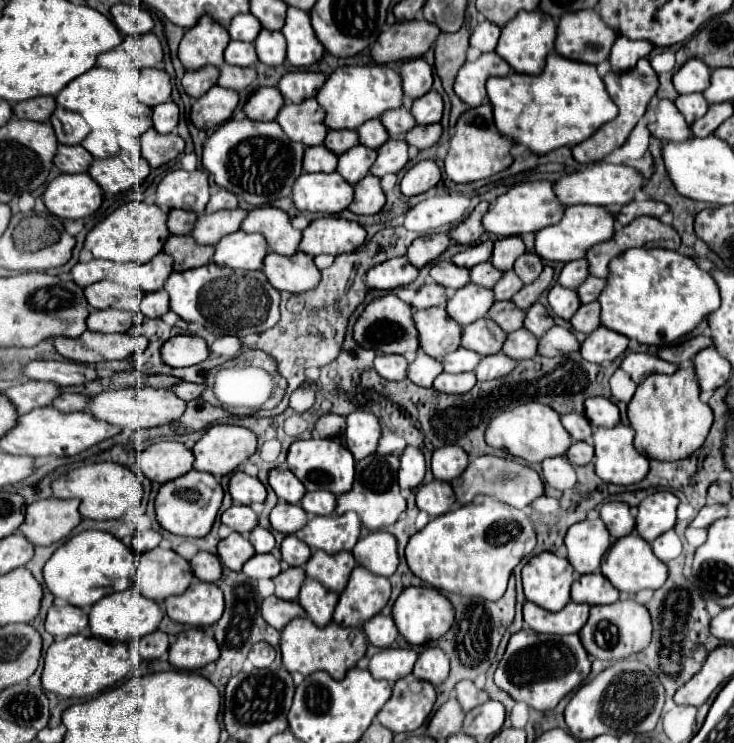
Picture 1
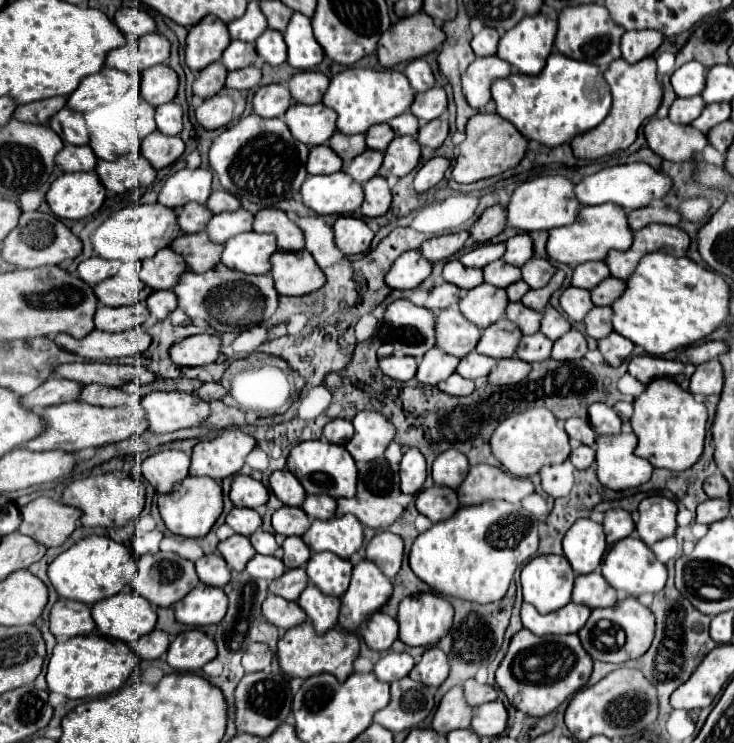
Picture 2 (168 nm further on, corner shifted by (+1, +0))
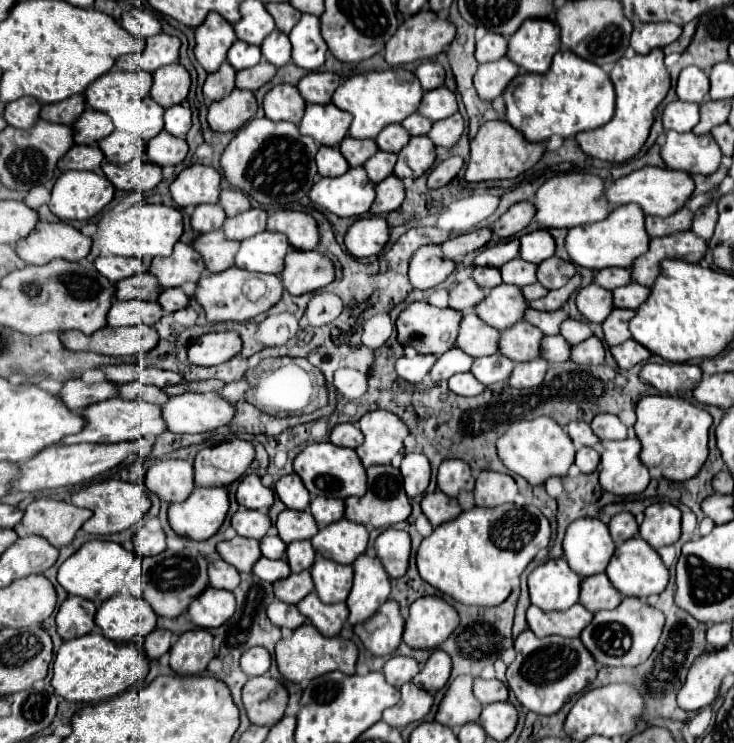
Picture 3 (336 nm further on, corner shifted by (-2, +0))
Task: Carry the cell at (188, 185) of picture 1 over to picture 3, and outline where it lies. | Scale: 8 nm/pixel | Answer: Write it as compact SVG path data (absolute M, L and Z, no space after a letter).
M193 164L171 184L171 196L179 208L219 202L221 174L213 166Z

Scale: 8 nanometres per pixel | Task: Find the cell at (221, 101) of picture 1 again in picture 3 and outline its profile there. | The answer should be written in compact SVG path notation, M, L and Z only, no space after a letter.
M235 88L223 100L217 100L209 106L207 122L215 132L235 132L245 122L249 122L257 112L257 102L253 92Z

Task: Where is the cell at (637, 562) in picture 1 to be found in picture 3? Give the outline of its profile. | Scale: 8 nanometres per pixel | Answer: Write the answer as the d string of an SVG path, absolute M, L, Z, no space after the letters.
M631 538L615 548L615 554L607 566L607 576L611 584L621 592L621 596L637 596L637 598L661 594L669 582L667 566L643 538Z

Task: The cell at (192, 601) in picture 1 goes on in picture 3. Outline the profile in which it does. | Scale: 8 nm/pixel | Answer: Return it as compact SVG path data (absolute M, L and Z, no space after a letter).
M207 586L187 608L191 622L199 628L217 628L235 612L235 596L227 590Z

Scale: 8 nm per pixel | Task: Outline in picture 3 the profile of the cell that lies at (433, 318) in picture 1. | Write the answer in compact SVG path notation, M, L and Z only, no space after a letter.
M465 314L459 326L455 346L473 358L479 358L497 354L497 340L499 330L483 324L477 314Z

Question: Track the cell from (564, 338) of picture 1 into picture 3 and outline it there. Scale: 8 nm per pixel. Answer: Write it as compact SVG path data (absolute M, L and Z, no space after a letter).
M595 336L571 346L571 360L577 364L601 364L605 358L605 348Z

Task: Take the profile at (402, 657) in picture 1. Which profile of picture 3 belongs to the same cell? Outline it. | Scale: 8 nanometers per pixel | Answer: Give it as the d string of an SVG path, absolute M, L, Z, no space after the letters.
M393 656L383 666L385 680L395 688L409 682L417 672L419 672L419 664L415 658L409 658L409 656Z

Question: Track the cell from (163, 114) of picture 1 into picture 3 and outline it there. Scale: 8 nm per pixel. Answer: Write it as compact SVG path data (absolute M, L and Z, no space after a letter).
M177 104L165 110L165 130L173 136L185 136L191 128L191 110L187 104Z

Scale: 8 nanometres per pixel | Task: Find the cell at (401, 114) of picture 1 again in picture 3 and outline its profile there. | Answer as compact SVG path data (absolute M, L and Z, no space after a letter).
M411 114L411 116L407 116L403 122L401 122L401 126L411 134L411 136L421 136L421 134L427 134L429 130L431 130L431 120L429 118L423 118L421 114Z

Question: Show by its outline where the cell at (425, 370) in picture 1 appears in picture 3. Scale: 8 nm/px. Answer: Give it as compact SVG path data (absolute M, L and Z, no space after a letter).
M451 348L445 354L441 354L435 362L435 366L429 370L429 378L433 382L441 382L441 380L449 380L453 374L459 372L469 372L473 358L463 354L463 350L459 348Z

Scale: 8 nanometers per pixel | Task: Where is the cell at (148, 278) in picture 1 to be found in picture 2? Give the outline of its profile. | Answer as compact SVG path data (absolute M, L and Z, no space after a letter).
M164 248L154 258L142 262L140 280L152 290L168 290L176 286L176 282L186 270L188 264L184 262L184 258L172 248Z

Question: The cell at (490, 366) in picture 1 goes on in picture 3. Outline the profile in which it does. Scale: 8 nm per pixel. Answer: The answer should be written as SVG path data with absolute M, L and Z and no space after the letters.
M535 358L531 362L519 362L515 364L507 382L513 388L533 388L539 386L539 382L543 382L545 372L547 372L547 362L543 358Z

